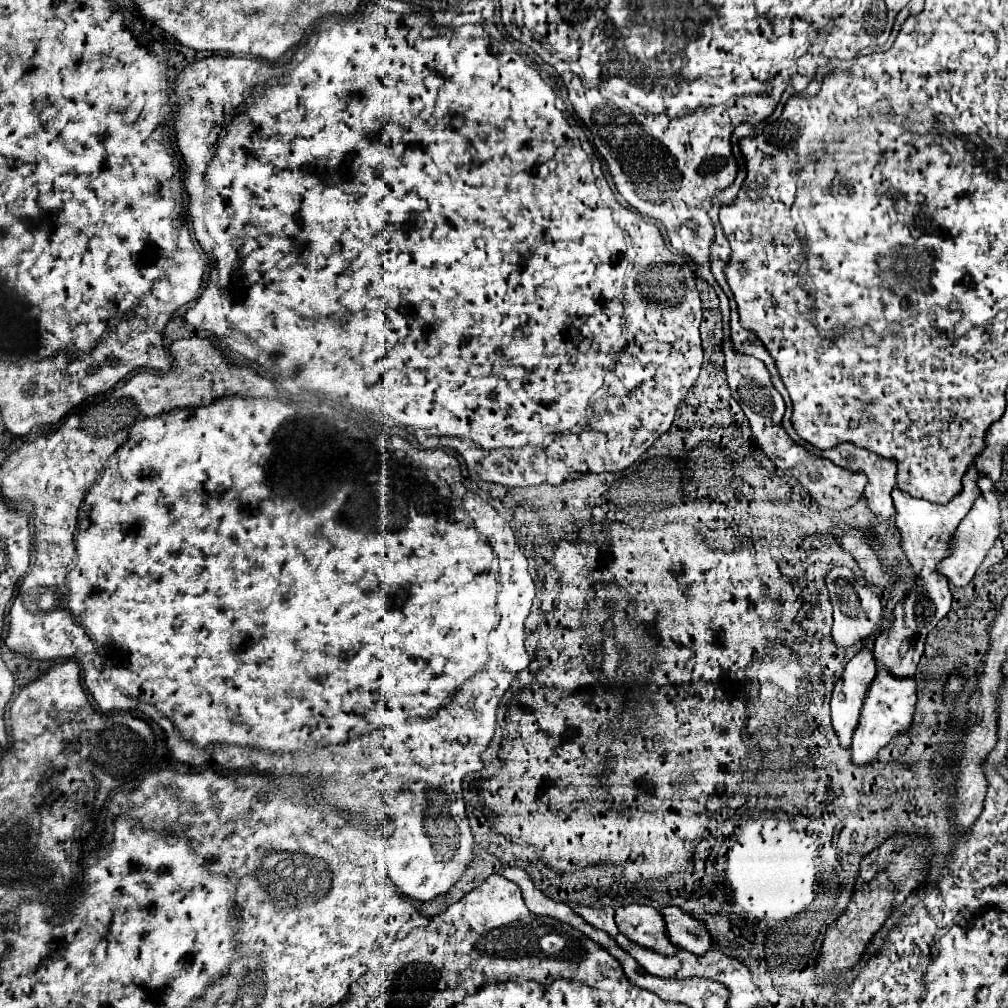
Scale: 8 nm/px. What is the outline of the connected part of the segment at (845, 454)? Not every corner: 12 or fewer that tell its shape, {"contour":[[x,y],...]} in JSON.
{"contour":[[839,444],[817,456],[863,472],[867,506],[881,522],[893,522],[891,490],[897,464],[891,458]]}

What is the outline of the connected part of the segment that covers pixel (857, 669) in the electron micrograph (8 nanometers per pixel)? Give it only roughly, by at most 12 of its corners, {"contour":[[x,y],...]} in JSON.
{"contour":[[873,650],[851,658],[835,684],[831,718],[851,744],[875,674]]}

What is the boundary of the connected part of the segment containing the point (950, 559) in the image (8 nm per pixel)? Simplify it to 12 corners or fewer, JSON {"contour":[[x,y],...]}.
{"contour":[[987,476],[937,572],[963,588],[1001,534],[999,490]]}

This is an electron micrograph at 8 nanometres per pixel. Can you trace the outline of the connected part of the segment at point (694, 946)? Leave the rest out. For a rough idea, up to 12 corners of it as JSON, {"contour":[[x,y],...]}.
{"contour":[[677,906],[663,908],[675,946],[705,954],[713,938],[701,920]]}

